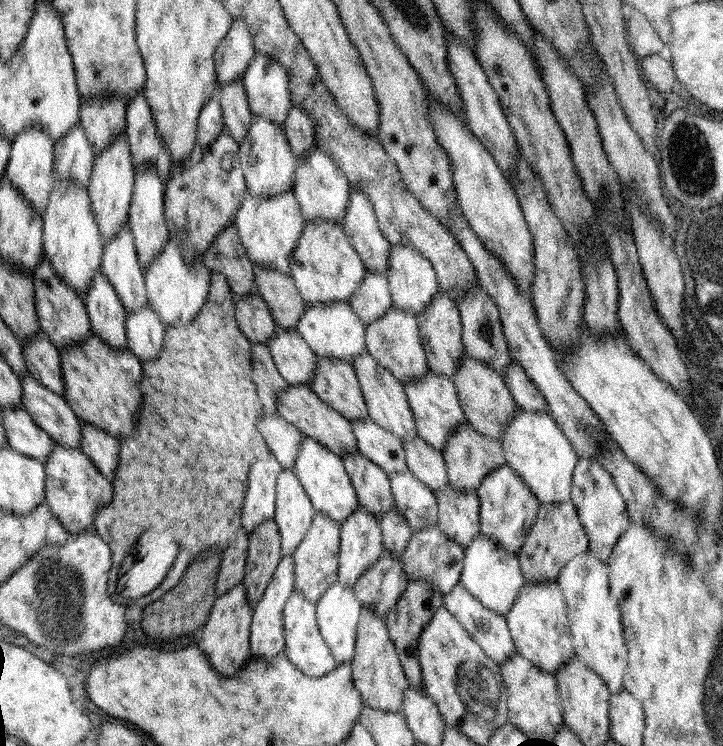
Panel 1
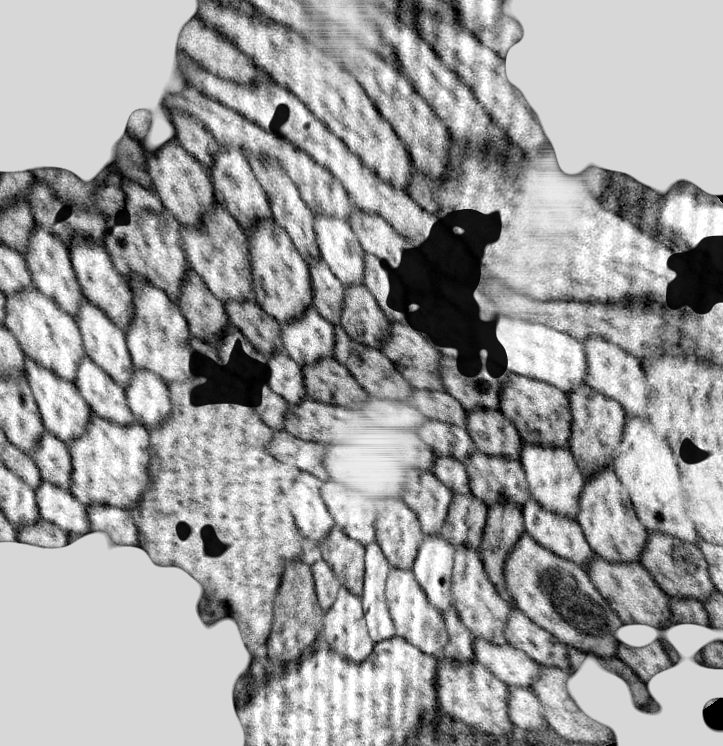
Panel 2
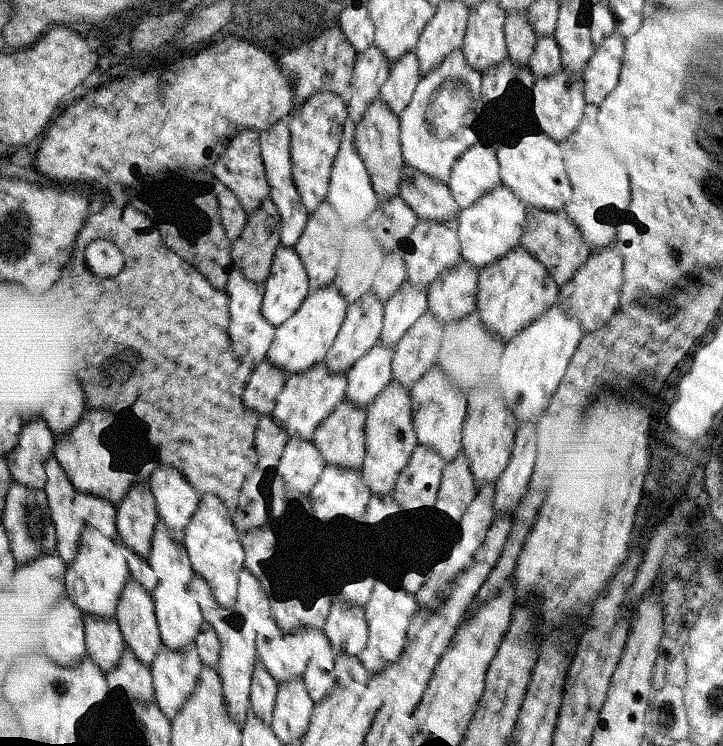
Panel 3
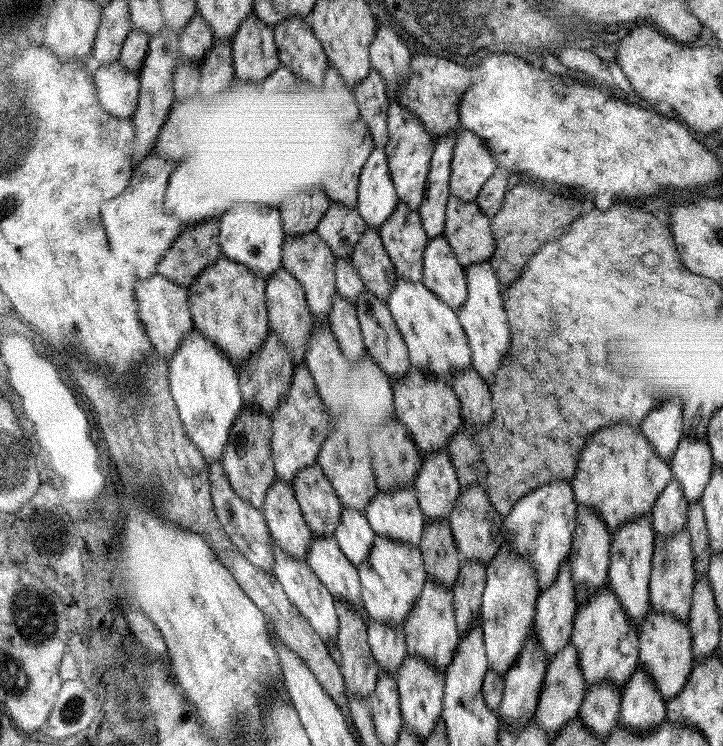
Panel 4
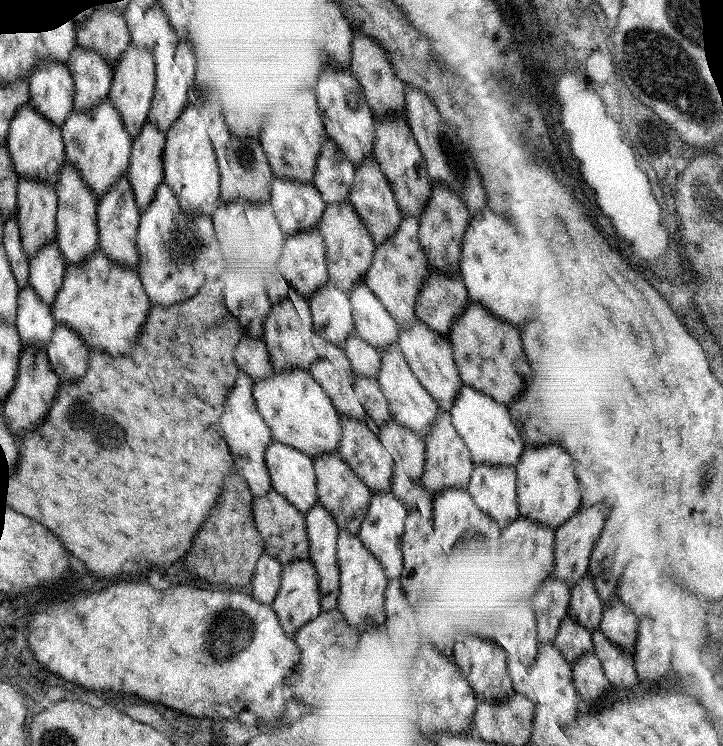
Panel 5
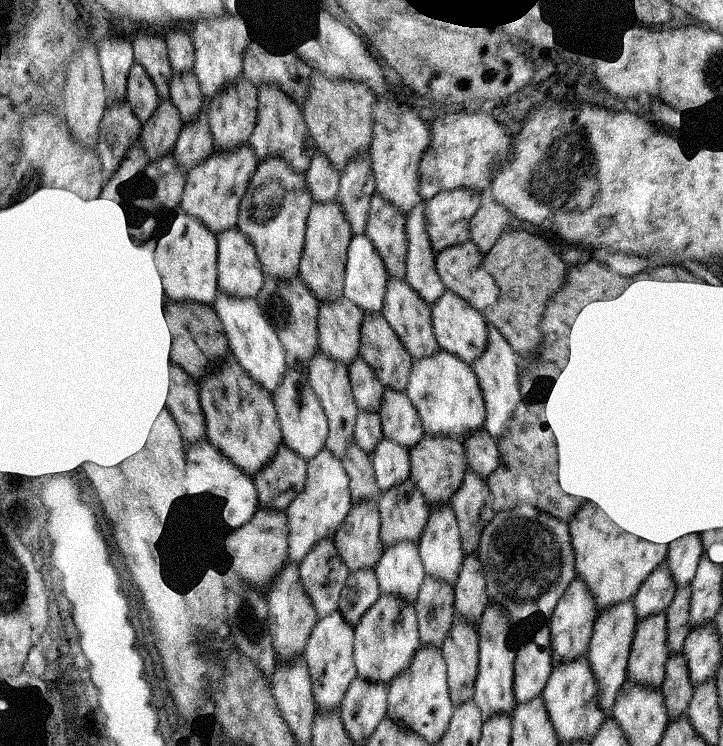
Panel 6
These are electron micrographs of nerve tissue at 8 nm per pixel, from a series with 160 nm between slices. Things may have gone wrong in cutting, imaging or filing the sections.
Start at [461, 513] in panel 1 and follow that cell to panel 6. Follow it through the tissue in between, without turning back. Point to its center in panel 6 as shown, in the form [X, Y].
[306, 429]

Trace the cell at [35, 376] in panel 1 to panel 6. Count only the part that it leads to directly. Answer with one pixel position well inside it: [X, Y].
[655, 594]

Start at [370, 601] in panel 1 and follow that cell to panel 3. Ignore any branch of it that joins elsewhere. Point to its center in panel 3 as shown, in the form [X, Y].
[390, 221]

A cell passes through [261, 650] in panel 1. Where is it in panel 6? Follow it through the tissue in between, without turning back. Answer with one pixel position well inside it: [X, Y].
[421, 273]

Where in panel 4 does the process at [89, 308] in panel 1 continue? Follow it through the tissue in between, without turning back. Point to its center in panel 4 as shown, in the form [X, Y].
[591, 557]

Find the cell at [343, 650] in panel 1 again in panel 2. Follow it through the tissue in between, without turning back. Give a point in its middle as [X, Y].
[431, 569]

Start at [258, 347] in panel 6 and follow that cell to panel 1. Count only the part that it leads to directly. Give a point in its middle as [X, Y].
[491, 574]

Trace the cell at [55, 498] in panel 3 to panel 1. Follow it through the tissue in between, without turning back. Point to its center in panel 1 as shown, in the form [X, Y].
[62, 318]

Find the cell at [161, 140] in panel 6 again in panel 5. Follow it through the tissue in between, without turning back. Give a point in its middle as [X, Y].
[585, 609]

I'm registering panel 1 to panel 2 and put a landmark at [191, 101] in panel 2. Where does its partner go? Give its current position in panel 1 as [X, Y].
[317, 68]

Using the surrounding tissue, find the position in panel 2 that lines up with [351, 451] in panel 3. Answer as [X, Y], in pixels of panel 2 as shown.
[316, 347]

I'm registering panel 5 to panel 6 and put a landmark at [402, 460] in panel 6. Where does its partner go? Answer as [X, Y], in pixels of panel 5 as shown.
[310, 292]

